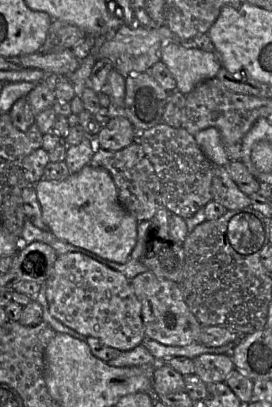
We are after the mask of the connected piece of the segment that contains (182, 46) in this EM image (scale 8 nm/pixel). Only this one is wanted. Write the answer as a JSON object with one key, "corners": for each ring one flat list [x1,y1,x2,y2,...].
{"corners":[[193,41,170,42,161,48,162,61,176,80,177,91,184,95,200,82,217,76,221,63,214,52,206,52]]}

